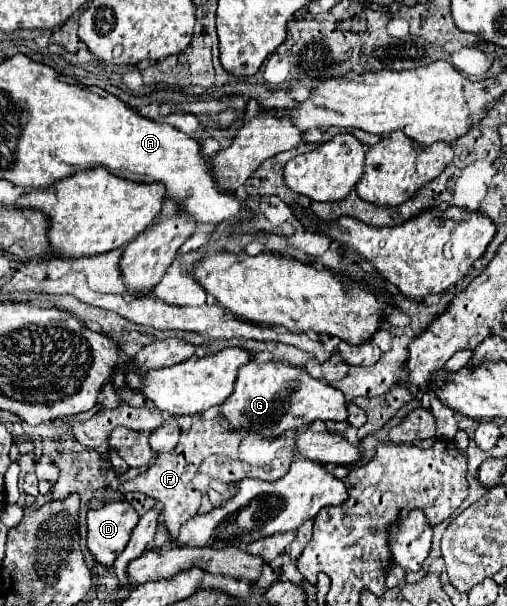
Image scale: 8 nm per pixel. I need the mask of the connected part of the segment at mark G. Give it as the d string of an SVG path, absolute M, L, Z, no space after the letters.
M252 362L240 368L234 394L220 406L220 410L234 428L260 432L266 438L276 438L288 430L308 426L314 420L346 420L348 416L346 400L340 390L282 362Z

